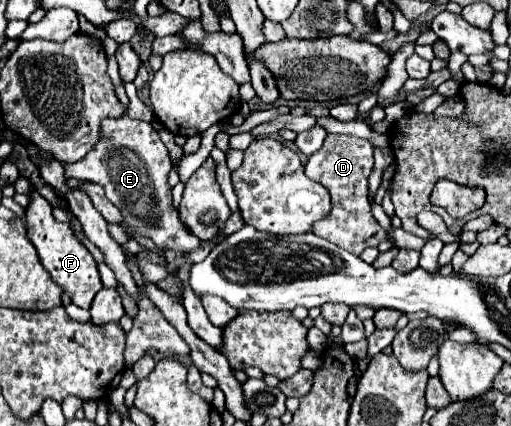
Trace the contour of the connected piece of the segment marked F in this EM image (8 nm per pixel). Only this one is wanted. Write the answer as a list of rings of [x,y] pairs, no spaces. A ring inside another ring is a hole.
[[[37,190],[29,192],[29,204],[25,208],[25,224],[27,224],[27,238],[35,246],[45,270],[63,288],[63,292],[71,298],[73,304],[87,310],[93,302],[93,296],[103,288],[97,272],[97,262],[93,260],[91,252],[75,238],[69,224],[61,224],[53,218],[53,206]]]

